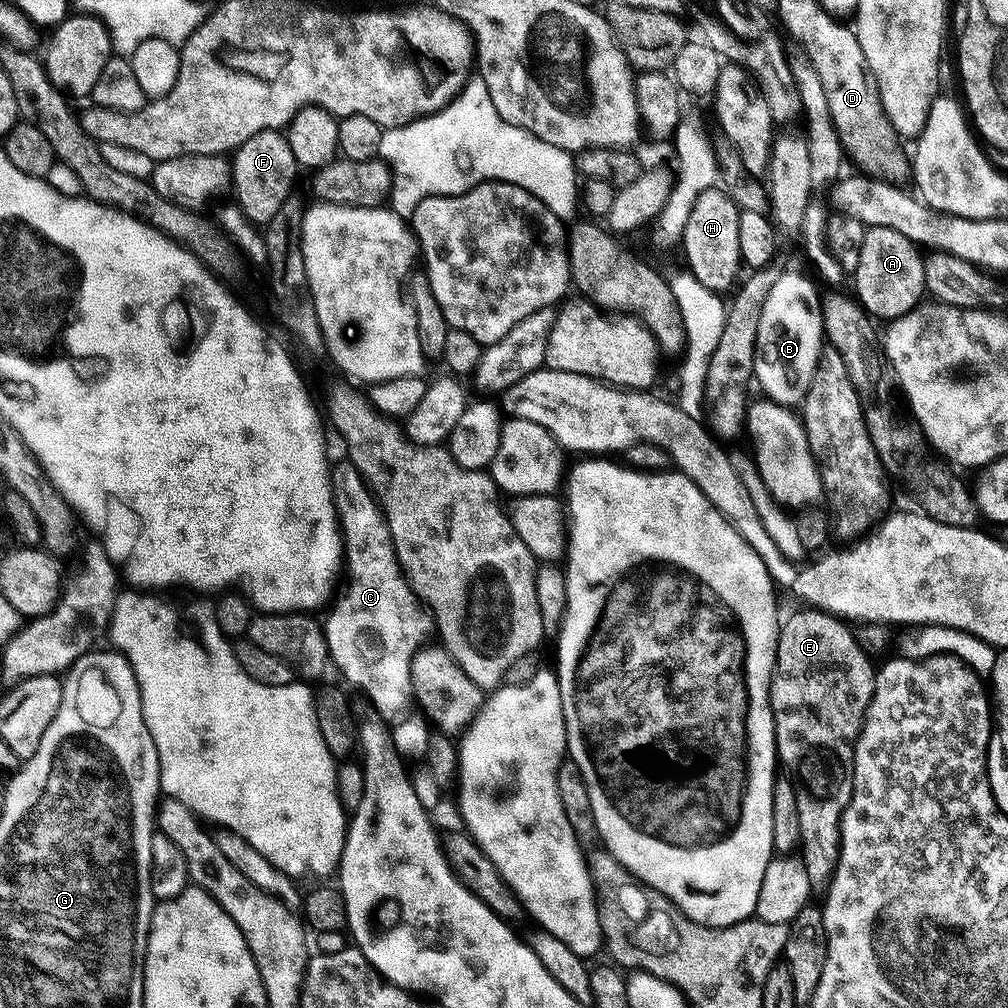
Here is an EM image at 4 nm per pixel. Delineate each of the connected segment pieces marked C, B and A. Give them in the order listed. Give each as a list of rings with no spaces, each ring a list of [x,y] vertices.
[[[347,458],[341,460],[341,464],[331,465],[330,479],[332,505],[335,508],[339,538],[342,541],[342,564],[345,569],[348,567],[348,581],[344,584],[344,593],[336,601],[331,601],[332,609],[329,610],[328,617],[323,617],[322,627],[334,668],[337,668],[354,687],[361,688],[368,695],[369,702],[376,707],[375,715],[379,719],[392,722],[403,717],[408,712],[408,707],[413,707],[412,660],[416,653],[425,647],[424,639],[428,636],[428,628],[430,632],[430,616],[414,593],[408,596],[412,588],[396,560],[394,542],[390,538],[390,530],[379,504],[358,474],[358,470],[352,465],[352,461]]]
[[[788,270],[781,271],[778,282],[774,282],[774,286],[770,289],[770,294],[766,294],[766,306],[762,306],[762,318],[758,322],[758,338],[756,339],[756,353],[754,354],[754,366],[752,371],[754,373],[755,383],[760,383],[760,388],[765,397],[770,400],[778,402],[781,406],[796,406],[803,401],[804,396],[808,392],[810,386],[810,378],[814,376],[814,366],[820,357],[820,349],[825,345],[825,333],[823,314],[821,312],[821,293],[816,293],[816,288],[803,276],[800,272],[788,272]]]
[[[870,226],[865,229],[861,257],[858,266],[852,273],[854,279],[855,297],[862,310],[873,319],[882,318],[884,322],[891,322],[905,313],[913,311],[920,296],[925,293],[924,259],[919,247],[910,242],[904,234],[890,227]]]

